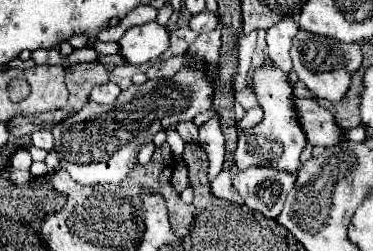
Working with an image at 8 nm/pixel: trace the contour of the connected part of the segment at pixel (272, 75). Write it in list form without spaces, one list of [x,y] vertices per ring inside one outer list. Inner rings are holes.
[[[262,66],[254,72],[254,88],[258,94],[258,104],[264,110],[264,120],[250,128],[240,132],[238,146],[234,152],[236,168],[246,170],[250,166],[274,166],[276,170],[286,170],[290,174],[296,174],[300,166],[300,152],[306,146],[306,136],[298,124],[296,110],[292,104],[292,86],[288,84],[288,78],[284,72],[280,72],[276,66]]]

